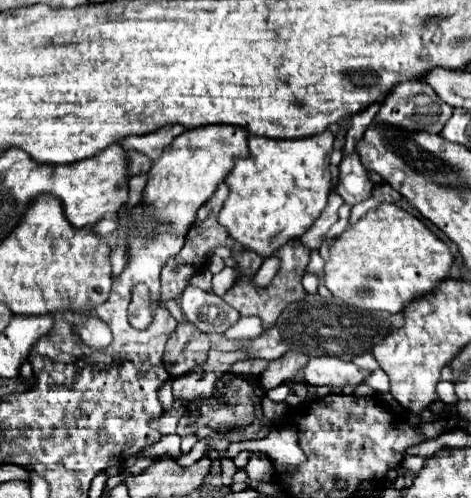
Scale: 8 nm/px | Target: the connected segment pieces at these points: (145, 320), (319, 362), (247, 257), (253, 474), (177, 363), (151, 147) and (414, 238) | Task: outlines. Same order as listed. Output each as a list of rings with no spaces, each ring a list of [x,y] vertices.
[[[136,285],[132,289],[132,301],[128,307],[128,323],[134,329],[146,329],[152,323],[154,309],[152,309],[152,297],[150,289],[146,285]]]
[[[314,357],[304,367],[304,379],[308,385],[328,385],[328,387],[344,387],[344,385],[360,385],[370,373],[356,367],[354,363],[342,361],[338,357]]]
[[[296,239],[296,243],[286,243],[280,253],[278,253],[280,261],[282,261],[282,269],[278,269],[276,277],[272,279],[272,283],[264,289],[258,289],[252,285],[252,275],[256,273],[256,267],[250,263],[250,261],[260,261],[260,257],[256,253],[250,253],[250,251],[242,251],[242,253],[234,253],[234,259],[236,261],[244,261],[240,267],[238,267],[238,281],[236,285],[224,295],[224,301],[228,305],[232,305],[242,317],[250,317],[250,315],[256,315],[262,319],[262,325],[264,329],[270,329],[276,319],[280,317],[280,313],[286,309],[286,305],[294,303],[294,301],[302,301],[306,291],[300,283],[302,275],[304,275],[304,269],[308,265],[308,259],[310,259],[310,251]]]
[[[261,452],[251,453],[251,457],[245,468],[248,478],[252,480],[272,481],[275,471],[270,459]]]
[[[178,323],[176,331],[170,335],[164,351],[164,367],[172,379],[194,371],[194,363],[204,363],[208,351],[212,349],[210,337],[192,323]]]
[[[164,127],[164,131],[154,131],[152,135],[140,135],[140,137],[128,137],[120,145],[124,151],[138,151],[146,155],[148,159],[156,161],[164,149],[184,131],[184,127]]]
[[[384,203],[374,211],[368,211],[356,225],[348,225],[348,229],[334,239],[330,249],[330,259],[324,267],[324,285],[332,291],[332,295],[346,305],[364,309],[364,311],[388,311],[400,313],[406,305],[416,299],[426,297],[452,269],[454,255],[444,241],[440,241],[418,217],[410,215],[402,207],[394,203]]]

